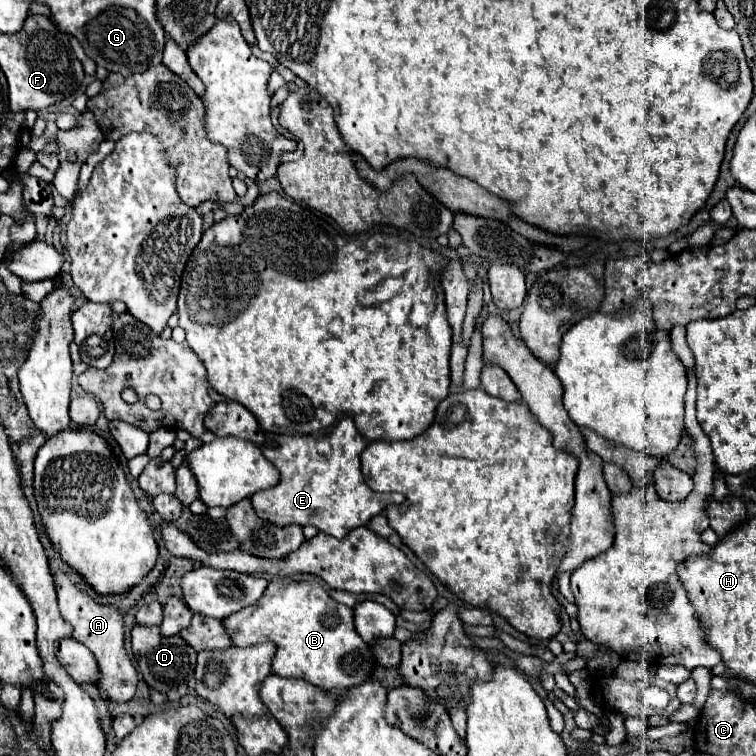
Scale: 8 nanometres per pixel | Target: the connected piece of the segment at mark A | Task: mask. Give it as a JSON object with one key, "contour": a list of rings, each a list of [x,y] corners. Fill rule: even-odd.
{"contour":[[[57,571],[55,575],[55,587],[57,587],[57,599],[59,599],[59,611],[67,623],[73,625],[73,639],[83,643],[91,649],[99,663],[99,689],[105,699],[113,701],[129,701],[135,695],[137,689],[137,669],[133,661],[129,659],[125,651],[125,629],[123,629],[123,617],[115,605],[105,605],[89,597],[77,583],[71,581],[71,577],[63,571]]]}

